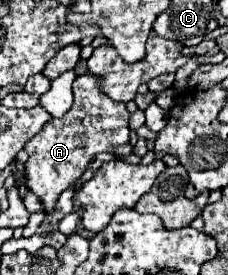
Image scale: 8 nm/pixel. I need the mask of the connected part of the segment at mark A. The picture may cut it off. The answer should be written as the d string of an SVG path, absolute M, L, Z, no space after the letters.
M79 75L73 81L75 103L67 115L51 119L31 141L25 143L25 151L29 153L29 161L25 163L25 185L41 197L47 213L53 211L59 195L79 181L93 155L113 151L129 141L129 111L125 109L125 103L117 103L103 95L97 81L95 75Z

